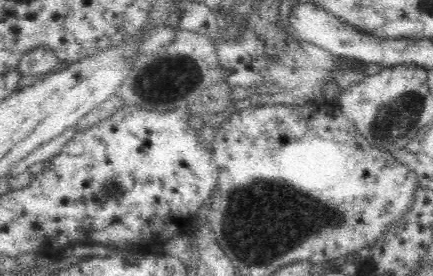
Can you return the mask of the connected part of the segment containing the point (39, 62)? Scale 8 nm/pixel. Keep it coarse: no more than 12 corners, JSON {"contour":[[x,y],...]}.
{"contour":[[36,47],[16,69],[28,81],[57,70],[52,49]]}

